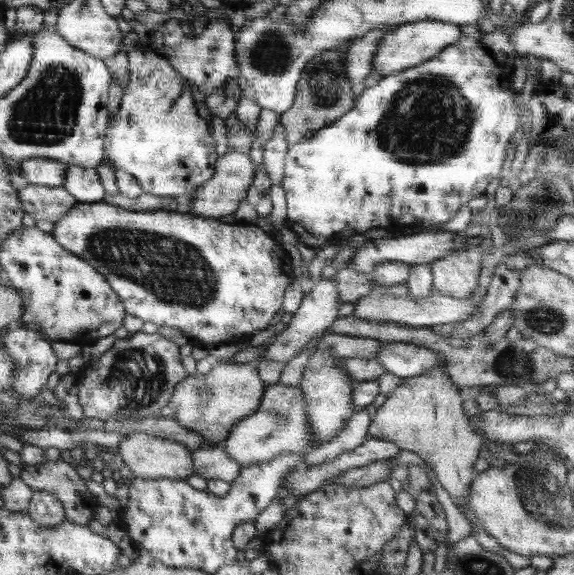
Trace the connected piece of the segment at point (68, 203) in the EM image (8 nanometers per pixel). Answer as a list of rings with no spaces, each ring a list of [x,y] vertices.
[[[28,184],[20,193],[23,209],[35,220],[56,222],[78,203],[63,186]]]

